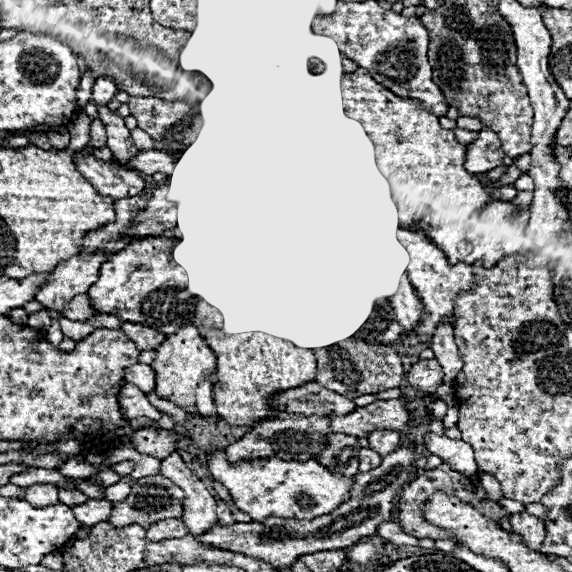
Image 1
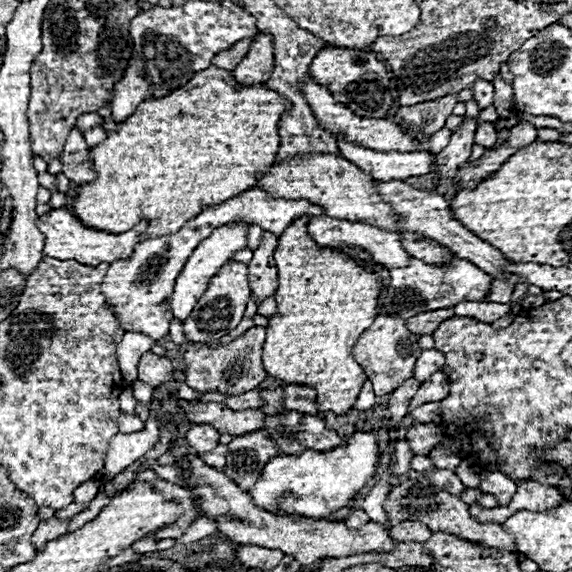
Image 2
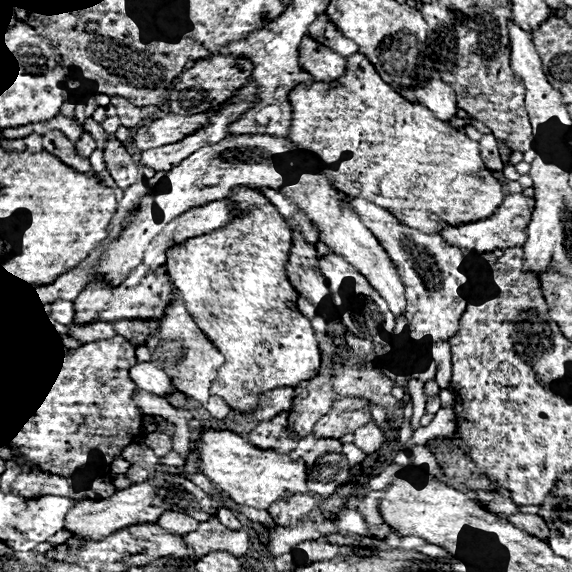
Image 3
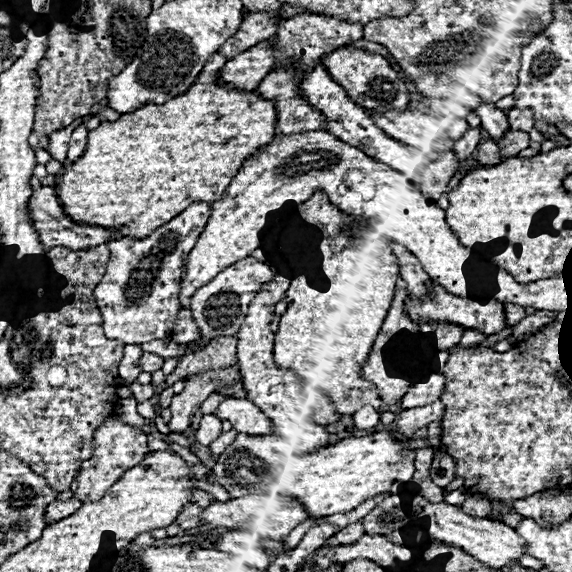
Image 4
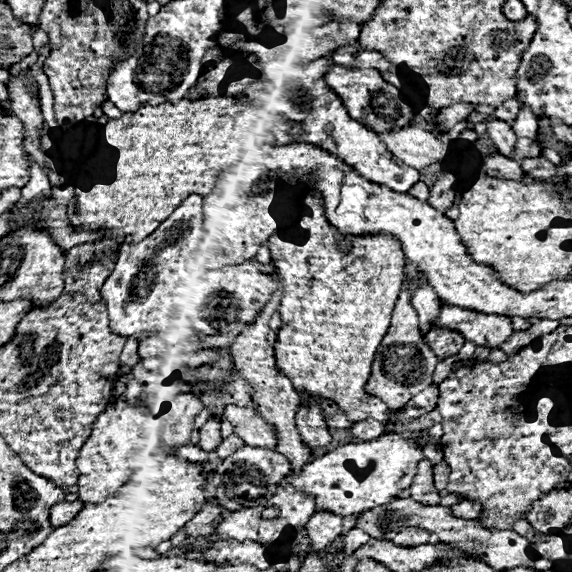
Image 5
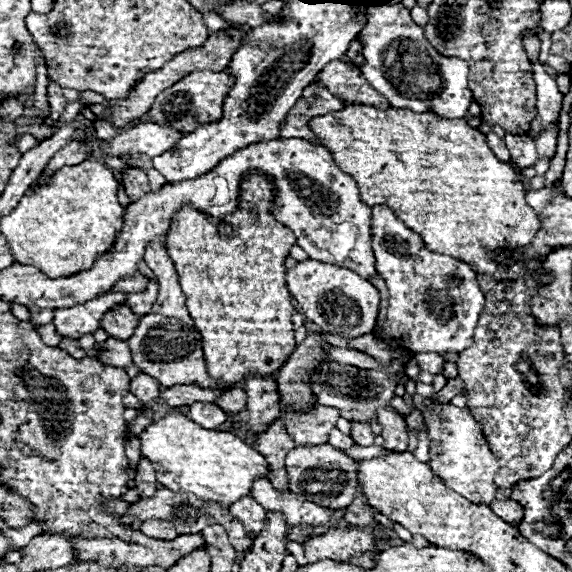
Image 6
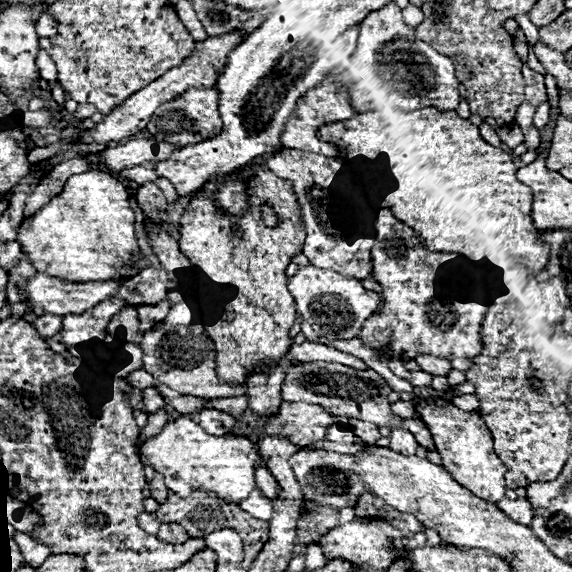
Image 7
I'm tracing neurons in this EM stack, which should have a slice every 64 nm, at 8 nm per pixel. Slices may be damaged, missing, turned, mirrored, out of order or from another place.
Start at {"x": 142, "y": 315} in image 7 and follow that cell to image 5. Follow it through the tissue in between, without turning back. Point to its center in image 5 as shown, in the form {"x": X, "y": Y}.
{"x": 425, "y": 304}

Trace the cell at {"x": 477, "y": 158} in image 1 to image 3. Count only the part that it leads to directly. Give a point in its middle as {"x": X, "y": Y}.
{"x": 489, "y": 144}

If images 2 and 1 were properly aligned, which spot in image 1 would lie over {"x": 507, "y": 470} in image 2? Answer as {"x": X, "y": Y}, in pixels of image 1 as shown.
{"x": 67, "y": 474}

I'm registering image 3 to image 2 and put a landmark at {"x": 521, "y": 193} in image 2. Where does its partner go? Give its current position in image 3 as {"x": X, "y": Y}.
{"x": 53, "y": 204}

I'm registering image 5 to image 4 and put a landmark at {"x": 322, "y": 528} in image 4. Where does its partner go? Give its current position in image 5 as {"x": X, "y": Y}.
{"x": 327, "y": 529}

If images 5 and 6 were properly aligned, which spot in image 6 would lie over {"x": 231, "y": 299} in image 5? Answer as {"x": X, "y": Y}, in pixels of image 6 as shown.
{"x": 336, "y": 301}

